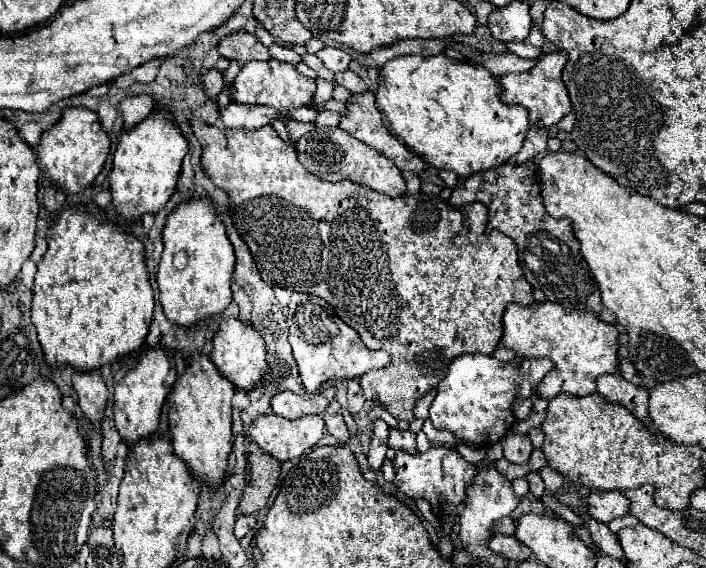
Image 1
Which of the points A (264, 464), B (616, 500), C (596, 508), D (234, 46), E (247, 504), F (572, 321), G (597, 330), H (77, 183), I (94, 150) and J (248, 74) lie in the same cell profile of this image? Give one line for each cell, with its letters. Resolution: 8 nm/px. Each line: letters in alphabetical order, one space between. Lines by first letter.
A E
B C
D
F G
H I
J

